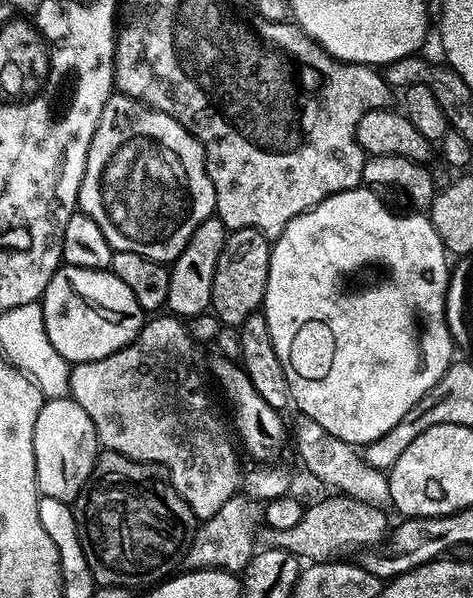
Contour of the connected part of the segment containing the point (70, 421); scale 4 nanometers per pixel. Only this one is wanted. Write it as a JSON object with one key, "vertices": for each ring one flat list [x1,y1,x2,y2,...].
{"vertices":[[50,398,34,420,34,468,36,488,43,497,75,503,94,468,102,447,96,436,94,420,74,399]]}

